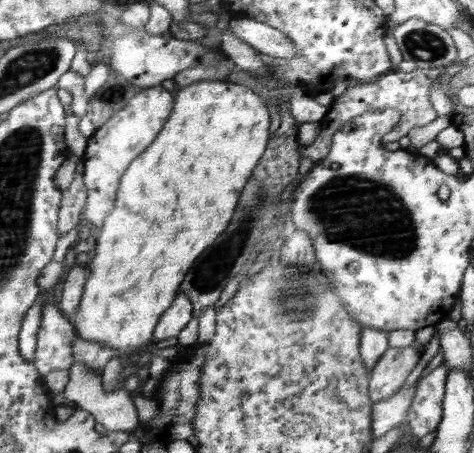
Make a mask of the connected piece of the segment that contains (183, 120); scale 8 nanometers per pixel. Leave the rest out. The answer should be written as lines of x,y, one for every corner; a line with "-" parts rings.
200,80
192,83
190,86
182,88
176,92
174,98
174,108
172,114
168,116
164,128
158,132
158,138
154,140
154,144
150,144
150,148
146,148
138,158
132,160
132,164
128,166
128,170
124,172
122,180
120,180
120,188
122,192
118,192
117,200
118,208
113,208
114,212
110,212
110,216
106,218
106,224
100,230
98,236
98,244
96,244
96,256
88,260
88,268
90,268
90,276
85,282
85,291
82,294
81,304
78,312
74,314
74,323
77,324
78,337
84,340
98,341
116,348
118,354
116,357
123,357
130,354
132,350
136,350
140,344
146,344
154,332
154,326
157,326
171,306
180,288
180,283
184,280
188,268
192,266
192,262
198,258
198,254
202,250
206,250
216,238
218,234
228,226
236,200
248,180
248,176
252,176
252,170
257,169
257,165
262,160
268,140
270,140
270,124
272,123
272,114
269,112
269,106
265,98
253,92
253,89
246,85
236,84
230,80

